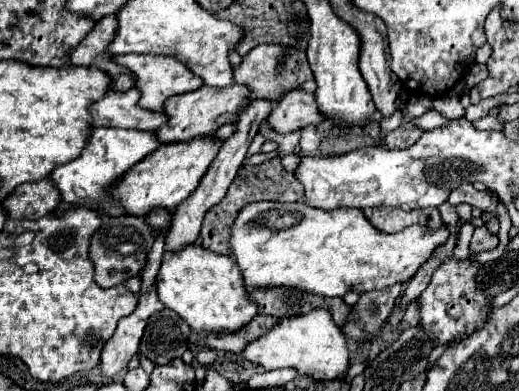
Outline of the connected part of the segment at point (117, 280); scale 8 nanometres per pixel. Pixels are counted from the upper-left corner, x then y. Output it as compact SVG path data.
M104 214L104 224L92 236L92 246L90 246L90 258L94 260L94 268L96 268L94 278L98 286L112 288L112 286L124 284L128 278L138 276L138 272L146 266L148 252L152 250L154 240L156 236L144 218L138 218L138 216L110 218Z

